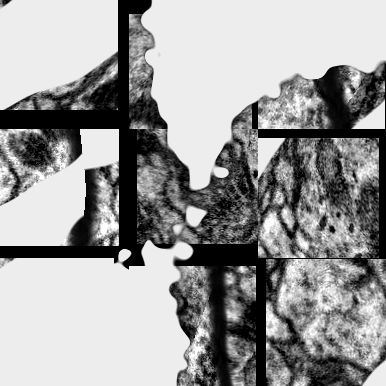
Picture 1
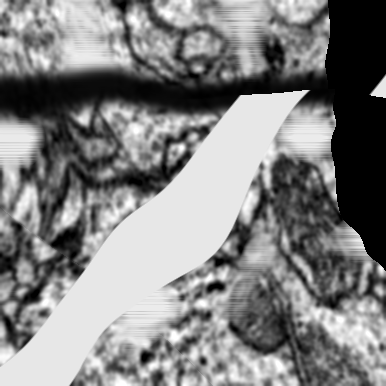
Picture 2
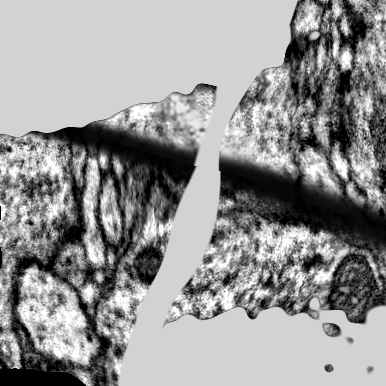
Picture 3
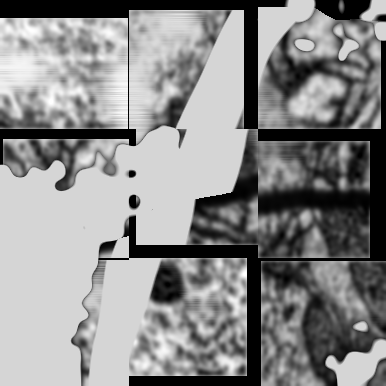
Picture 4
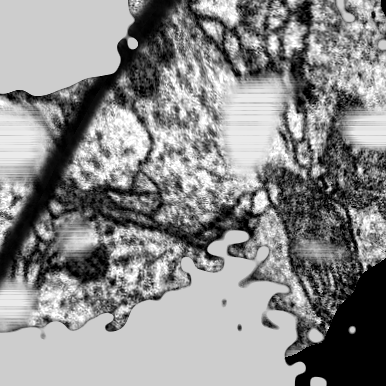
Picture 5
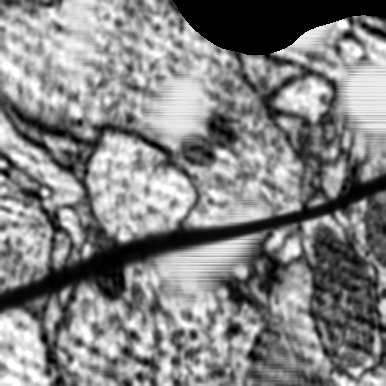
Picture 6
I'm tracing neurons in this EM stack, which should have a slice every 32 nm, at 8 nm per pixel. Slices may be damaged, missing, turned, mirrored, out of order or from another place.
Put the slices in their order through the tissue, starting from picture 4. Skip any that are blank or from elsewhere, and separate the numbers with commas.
4, 5, 6, 3, 2, 1

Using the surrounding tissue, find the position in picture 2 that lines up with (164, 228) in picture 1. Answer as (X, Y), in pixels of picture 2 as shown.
(283, 294)

